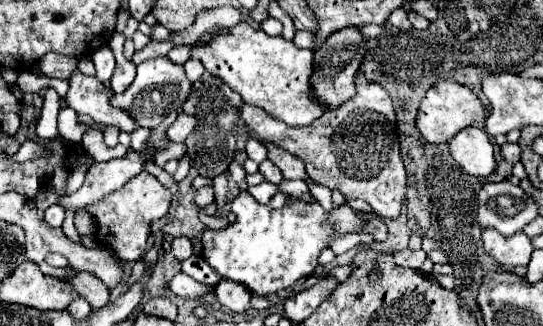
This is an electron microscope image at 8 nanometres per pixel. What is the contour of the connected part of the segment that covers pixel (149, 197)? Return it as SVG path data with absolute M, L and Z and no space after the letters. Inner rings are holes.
M143 171L137 177L129 179L115 193L87 207L87 211L97 219L99 225L97 239L103 245L115 249L117 257L123 261L139 261L145 255L145 239L149 239L151 235L151 223L167 215L171 207L171 199L173 195L169 193L169 189L165 189L153 175Z

